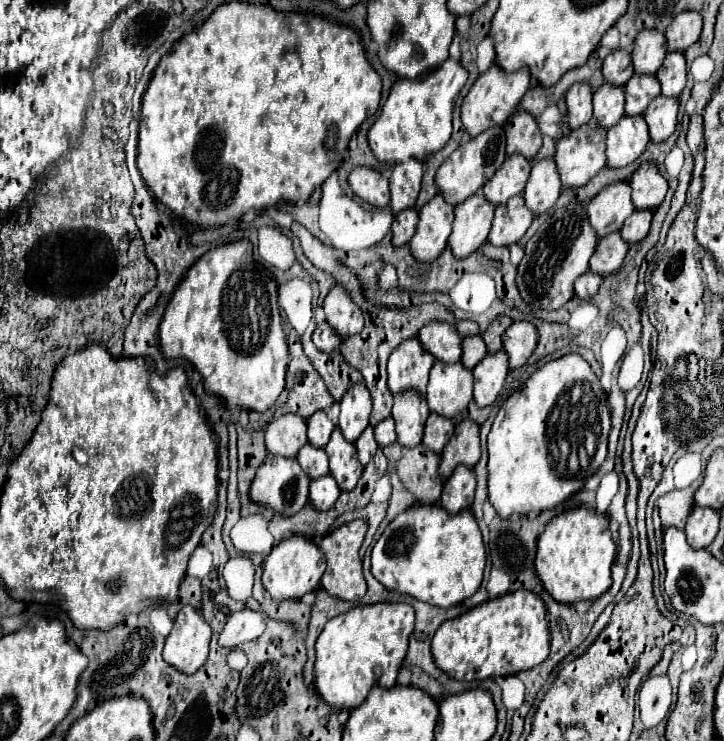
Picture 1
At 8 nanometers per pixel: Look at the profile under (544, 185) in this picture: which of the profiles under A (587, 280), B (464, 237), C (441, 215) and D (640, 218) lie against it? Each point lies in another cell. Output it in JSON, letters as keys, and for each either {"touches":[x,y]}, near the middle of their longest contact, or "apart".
{"A":"apart","B":"apart","C":"apart","D":"apart"}

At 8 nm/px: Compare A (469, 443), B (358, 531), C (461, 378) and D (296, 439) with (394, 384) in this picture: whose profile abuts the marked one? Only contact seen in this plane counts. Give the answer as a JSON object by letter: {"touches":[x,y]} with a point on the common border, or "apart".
{"A":"apart","B":"apart","C":{"touches":[427,377]},"D":"apart"}

